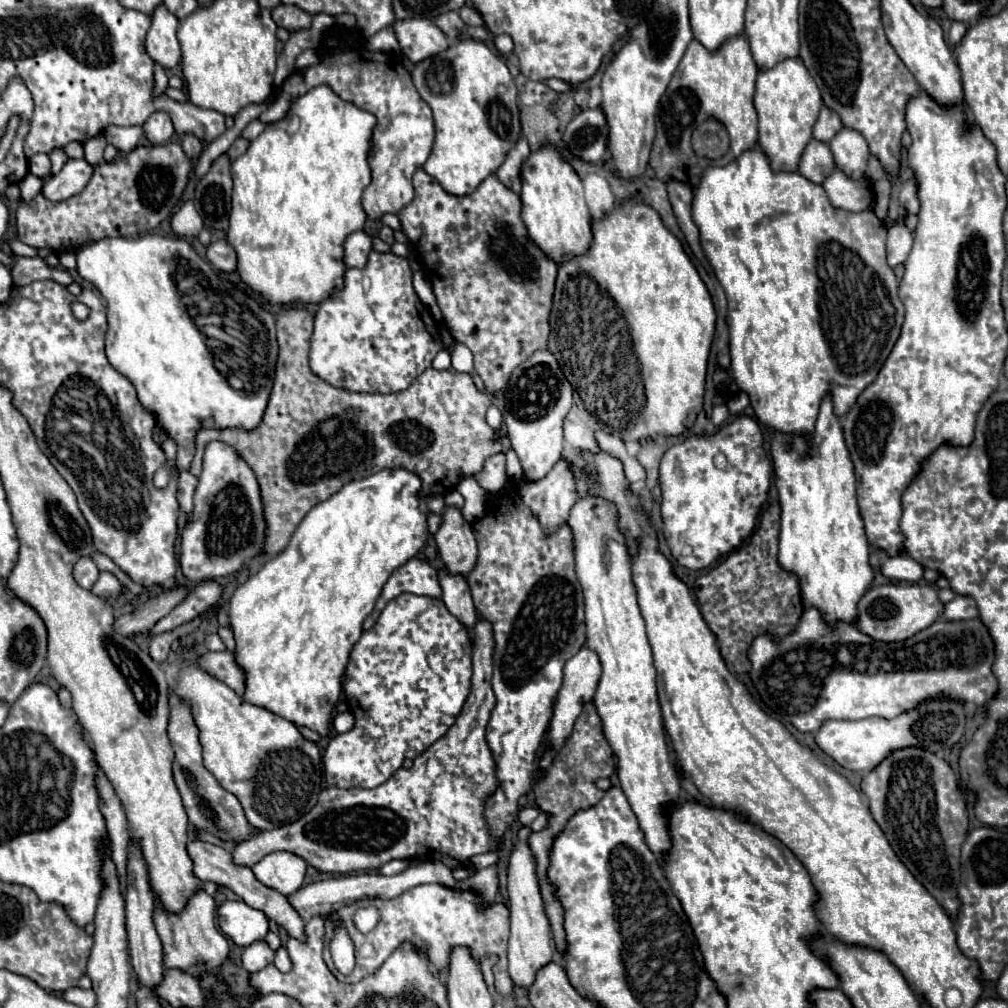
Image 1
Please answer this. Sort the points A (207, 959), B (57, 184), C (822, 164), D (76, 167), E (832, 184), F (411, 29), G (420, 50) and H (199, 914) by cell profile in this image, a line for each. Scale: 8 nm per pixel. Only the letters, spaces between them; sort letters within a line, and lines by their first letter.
A H
B D
C
E
F G

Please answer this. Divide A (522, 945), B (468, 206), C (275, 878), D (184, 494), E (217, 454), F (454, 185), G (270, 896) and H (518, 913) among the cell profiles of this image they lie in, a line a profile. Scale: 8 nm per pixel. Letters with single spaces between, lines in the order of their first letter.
A H
B
C
D
E
F
G

